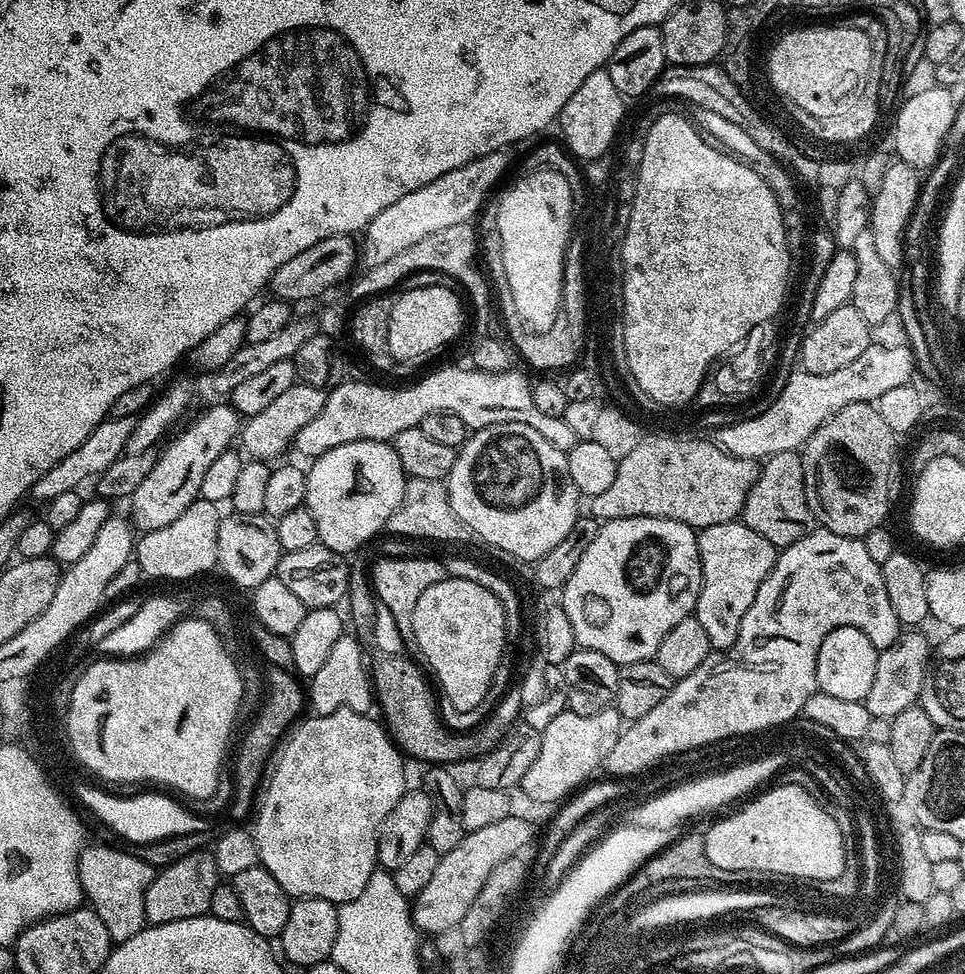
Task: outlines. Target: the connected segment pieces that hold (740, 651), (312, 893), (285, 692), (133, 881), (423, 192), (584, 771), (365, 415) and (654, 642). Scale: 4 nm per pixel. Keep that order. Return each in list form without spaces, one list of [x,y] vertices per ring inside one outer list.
[[[822,527],[783,549],[762,586],[758,586],[758,594],[754,594],[754,602],[750,602],[750,610],[746,610],[746,618],[742,618],[734,646],[713,650],[694,674],[686,674],[686,678],[673,683],[672,698],[696,698],[694,744],[731,732],[764,727],[772,721],[797,719],[804,711],[806,698],[814,691],[818,650],[830,630],[854,626],[874,642],[877,650],[894,646],[902,635],[902,625],[898,614],[894,614],[894,606],[890,606],[880,566],[870,558],[863,539],[834,534]]]
[[[343,708],[342,710],[334,710],[334,714],[326,714],[325,716],[312,714],[309,717],[309,720],[307,718],[301,719],[287,733],[283,743],[279,745],[278,755],[271,765],[270,775],[263,785],[262,795],[259,797],[258,807],[254,812],[254,817],[256,816],[254,835],[258,846],[258,854],[260,855],[260,864],[266,870],[270,870],[270,874],[274,874],[274,879],[278,882],[278,886],[282,886],[282,890],[286,890],[289,897],[303,898],[309,896],[310,898],[322,898],[339,906],[358,898],[358,894],[362,894],[362,890],[366,890],[366,882],[370,882],[370,874],[377,871],[376,839],[386,814],[390,814],[390,810],[394,810],[394,806],[405,794],[404,763],[406,763],[406,760],[400,749],[396,747],[395,740],[389,736],[388,729],[384,727],[379,719],[371,720],[373,718],[371,715]]]
[[[269,667],[267,671],[268,693],[264,696],[264,705],[261,706],[256,721],[249,726],[248,733],[245,734],[244,741],[240,744],[240,753],[236,756],[236,801],[232,804],[232,812],[236,816],[244,816],[248,811],[249,815],[253,811],[254,797],[261,787],[262,777],[265,775],[278,745],[285,739],[289,729],[301,719],[300,711],[306,708],[305,689],[293,673],[273,667]]]
[[[89,843],[78,858],[78,878],[84,891],[84,900],[102,918],[102,926],[114,942],[134,938],[146,927],[146,890],[157,875],[157,869],[134,858],[131,850],[107,848],[104,844]]]
[[[501,150],[466,162],[466,166],[458,166],[458,170],[442,174],[434,178],[434,182],[386,206],[386,210],[382,210],[382,214],[374,217],[367,228],[363,229],[364,241],[361,239],[358,244],[359,263],[364,268],[373,268],[378,266],[378,262],[394,258],[394,254],[406,250],[406,246],[414,246],[414,242],[426,238],[426,234],[446,230],[446,226],[469,223],[484,208],[489,199],[488,191],[503,178],[508,168],[508,155],[507,151]]]
[[[614,706],[594,714],[578,714],[567,710],[560,712],[558,718],[553,718],[550,726],[541,732],[542,746],[538,750],[538,758],[534,758],[530,770],[522,774],[519,791],[524,791],[525,798],[536,804],[556,806],[567,800],[577,788],[589,783],[597,775],[596,761],[612,748],[618,719],[620,711]]]
[[[440,368],[405,388],[383,388],[376,382],[356,382],[345,379],[325,395],[322,411],[302,430],[294,445],[307,458],[326,454],[334,446],[359,440],[386,440],[391,442],[402,430],[418,428],[426,414],[449,412],[458,414],[470,430],[485,428],[502,422],[522,422],[534,426],[542,438],[548,438],[558,450],[568,453],[577,437],[562,416],[542,414],[534,406],[532,384],[519,370],[487,372],[481,368]]]
[[[635,516],[634,518],[614,518],[603,521],[594,534],[594,542],[586,546],[582,558],[578,558],[578,566],[574,566],[574,574],[564,584],[562,589],[562,607],[566,610],[566,618],[570,618],[570,626],[574,626],[574,638],[581,648],[598,650],[598,654],[606,654],[618,666],[642,662],[655,657],[658,646],[662,646],[662,638],[682,622],[682,618],[693,615],[698,602],[698,594],[702,586],[702,566],[700,565],[700,555],[698,554],[698,542],[696,541],[697,529],[686,526],[686,522],[678,522],[670,518],[650,518],[649,516]]]

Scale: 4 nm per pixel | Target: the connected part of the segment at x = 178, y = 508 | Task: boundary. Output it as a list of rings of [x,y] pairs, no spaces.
[[[224,402],[206,409],[172,441],[168,440],[163,445],[164,450],[161,449],[156,457],[154,470],[146,474],[145,480],[130,497],[130,519],[133,525],[141,533],[170,526],[170,522],[174,522],[174,518],[178,518],[178,514],[190,506],[190,502],[200,499],[202,482],[206,482],[206,470],[210,470],[218,454],[229,451],[237,443],[241,427],[240,413],[231,403]]]

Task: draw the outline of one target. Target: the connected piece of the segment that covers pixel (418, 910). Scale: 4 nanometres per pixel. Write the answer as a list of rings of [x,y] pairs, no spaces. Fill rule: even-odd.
[[[517,814],[502,818],[502,822],[490,822],[490,826],[482,826],[482,830],[465,832],[462,842],[458,842],[454,850],[441,855],[429,884],[411,901],[412,923],[421,933],[451,933],[459,929],[460,923],[471,910],[471,904],[494,868],[511,856],[523,853],[523,848],[528,843],[531,845],[533,840],[531,822],[523,820]]]

